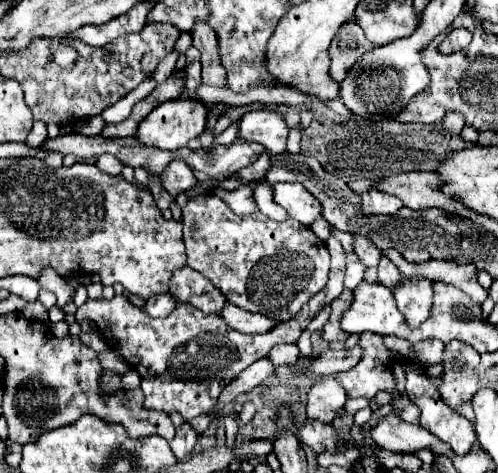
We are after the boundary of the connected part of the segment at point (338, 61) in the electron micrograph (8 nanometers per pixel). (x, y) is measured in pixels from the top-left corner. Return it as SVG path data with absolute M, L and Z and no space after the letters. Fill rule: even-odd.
M354 21L344 23L340 27L340 31L336 33L336 37L332 39L330 77L336 81L342 81L344 75L348 73L348 69L354 65L354 61L372 47L374 45L366 39L366 35L358 23L354 23Z

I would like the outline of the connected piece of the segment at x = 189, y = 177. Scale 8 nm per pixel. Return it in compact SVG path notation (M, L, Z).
M172 161L172 163L164 169L164 173L160 173L160 179L162 179L164 189L166 189L172 197L176 197L176 195L182 193L182 191L192 189L192 187L198 183L196 177L194 177L194 173L192 173L192 169L188 169L188 165L186 165L184 161Z

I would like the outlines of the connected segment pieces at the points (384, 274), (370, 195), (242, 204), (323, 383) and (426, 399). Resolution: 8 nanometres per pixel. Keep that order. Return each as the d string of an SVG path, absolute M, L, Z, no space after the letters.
M382 257L380 265L378 265L378 283L382 283L388 289L394 289L400 283L400 279L402 277L400 277L400 271L396 269L396 265L390 259Z
M376 189L362 195L362 211L366 215L396 215L398 209L402 209L402 207L404 205L398 197L380 193Z
M244 185L236 191L224 191L224 189L216 189L216 193L228 203L228 207L236 213L236 215L250 215L254 213L258 207L254 203L254 197L252 197L252 187Z
M322 377L308 391L306 411L310 419L330 423L336 417L336 409L340 409L344 403L346 403L344 387L332 377Z
M408 369L406 385L408 393L412 393L412 401L420 405L420 425L434 433L440 441L448 443L456 455L466 455L476 443L474 425L454 409L448 409L448 405L440 399L438 389L432 389L420 373L412 373L412 369Z

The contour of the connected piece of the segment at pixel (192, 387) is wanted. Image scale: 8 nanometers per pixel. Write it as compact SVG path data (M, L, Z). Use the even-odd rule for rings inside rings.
M336 237L326 241L330 251L330 277L322 293L316 293L290 321L278 325L262 335L244 335L236 333L226 325L218 315L204 315L192 305L180 303L176 311L164 319L152 319L144 309L134 307L124 295L114 295L108 299L88 299L76 311L76 321L90 321L98 327L100 335L112 351L116 351L138 375L142 377L140 389L144 391L144 407L164 413L180 413L184 421L190 421L198 415L208 413L222 389L248 365L268 357L270 349L280 343L296 343L302 331L308 329L310 321L342 293L342 281L346 271L346 253Z

